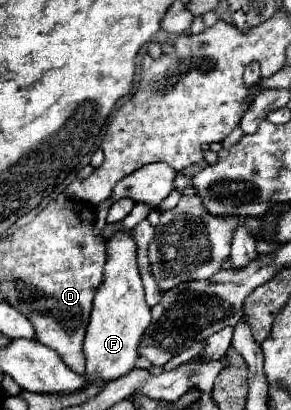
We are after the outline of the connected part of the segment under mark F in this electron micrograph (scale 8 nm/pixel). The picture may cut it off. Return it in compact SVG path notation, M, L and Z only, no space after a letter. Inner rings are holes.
M115 230L115 234L105 240L105 246L107 246L107 262L103 270L103 282L93 298L93 312L89 318L85 346L83 346L83 352L87 358L87 382L91 382L95 374L99 374L105 382L127 374L135 366L135 360L139 358L139 350L137 350L139 338L143 336L143 330L151 322L151 308L145 302L145 290L143 290L143 282L141 282L141 274L137 266L137 246L135 246L131 232Z

